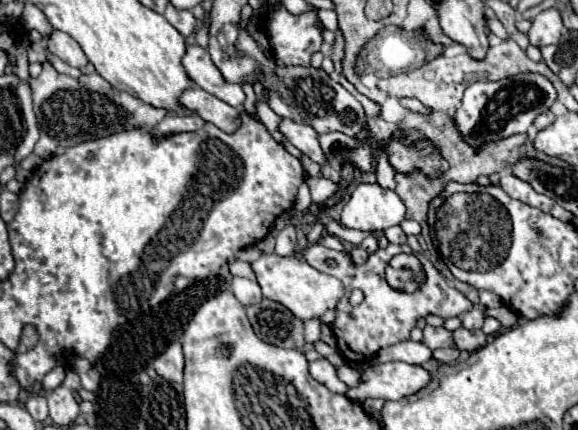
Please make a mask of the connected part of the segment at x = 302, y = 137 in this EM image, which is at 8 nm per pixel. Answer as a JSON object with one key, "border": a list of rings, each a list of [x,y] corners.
{"border":[[[283,120],[279,130],[285,134],[285,138],[295,146],[299,148],[303,154],[307,154],[313,162],[317,162],[319,166],[325,166],[327,164],[327,158],[321,150],[321,144],[319,144],[319,134],[311,128],[311,126],[305,126],[305,124],[295,124],[291,120]]]}

